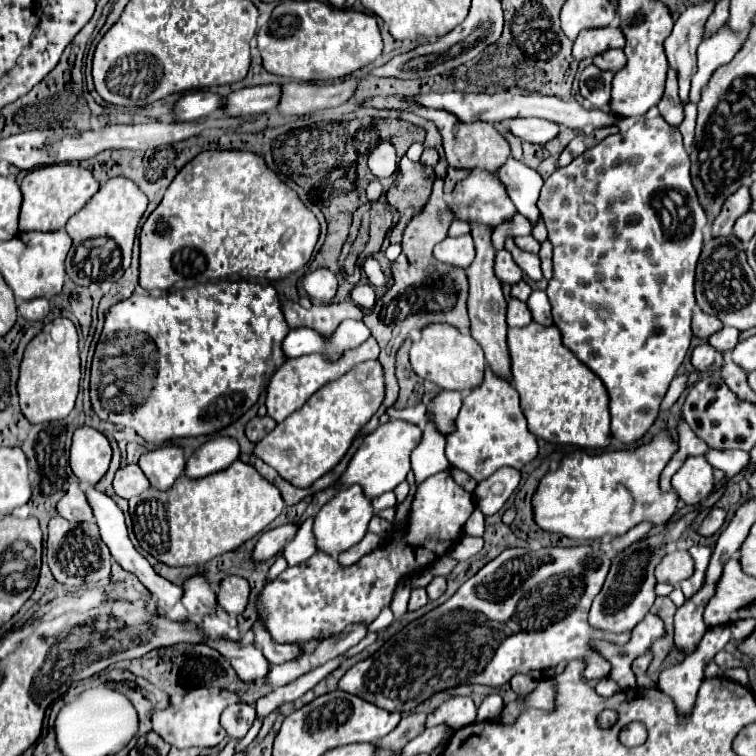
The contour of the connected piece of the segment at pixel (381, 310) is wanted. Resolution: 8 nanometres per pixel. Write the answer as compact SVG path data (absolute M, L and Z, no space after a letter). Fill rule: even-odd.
M438 179L434 185L434 191L430 195L430 201L422 209L420 215L416 215L408 227L404 229L402 239L402 252L398 259L390 265L394 283L388 287L388 291L376 299L376 305L372 311L364 313L364 323L372 331L374 339L380 345L380 357L378 361L384 367L384 379L386 379L386 397L382 403L382 409L374 415L370 423L378 423L378 417L384 413L386 407L390 407L398 397L398 383L394 377L394 357L400 349L402 337L410 329L426 327L430 323L448 323L458 327L460 331L470 329L468 319L468 275L460 267L448 267L448 263L440 263L434 257L434 247L448 235L448 227L452 223L452 217L448 215L448 203L444 201L444 189L442 181ZM424 319L424 325L418 325L418 321Z

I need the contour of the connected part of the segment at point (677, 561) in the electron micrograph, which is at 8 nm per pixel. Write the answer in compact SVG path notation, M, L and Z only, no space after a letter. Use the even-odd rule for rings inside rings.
M674 551L662 559L662 563L656 567L656 579L658 583L672 583L678 585L684 579L688 579L694 571L694 559L688 555L688 551Z

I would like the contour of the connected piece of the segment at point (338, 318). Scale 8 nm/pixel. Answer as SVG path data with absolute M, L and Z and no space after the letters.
M284 301L282 311L290 327L308 327L330 337L344 319L362 319L362 311L354 303L316 303L312 309L304 309L298 303Z

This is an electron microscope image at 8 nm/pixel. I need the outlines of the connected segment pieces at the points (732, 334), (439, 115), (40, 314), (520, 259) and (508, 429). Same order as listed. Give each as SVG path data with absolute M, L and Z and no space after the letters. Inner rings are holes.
M724 327L722 331L718 331L716 335L712 335L708 339L708 343L718 349L718 351L728 351L728 349L734 349L736 343L738 343L738 331L732 329L732 327Z
M412 107L410 109L414 115L426 117L436 123L436 127L442 133L444 139L444 153L448 159L448 165L452 169L464 169L464 171L488 171L490 175L498 177L498 169L504 165L504 159L510 157L510 145L508 141L488 123L476 121L476 123L462 123L454 115L446 111L436 111L436 109L424 109L424 107Z
M40 297L40 299L30 299L30 301L22 301L18 305L18 313L28 319L28 321L40 321L48 315L50 311L50 305L48 305L48 299L46 297Z
M514 239L506 241L506 249L512 253L514 261L518 263L518 267L532 279L532 281L540 281L542 279L542 271L540 271L540 257L534 253L526 253L522 249L516 247Z
M486 367L484 381L464 395L462 409L456 417L456 431L446 437L446 457L450 465L466 471L480 483L500 467L514 467L520 471L536 455L536 437L526 429L518 391L510 381L500 379L500 375Z

